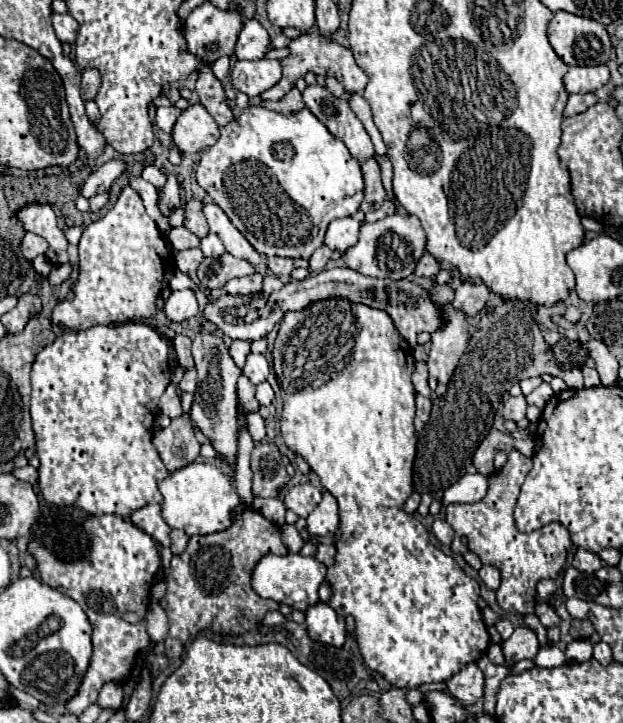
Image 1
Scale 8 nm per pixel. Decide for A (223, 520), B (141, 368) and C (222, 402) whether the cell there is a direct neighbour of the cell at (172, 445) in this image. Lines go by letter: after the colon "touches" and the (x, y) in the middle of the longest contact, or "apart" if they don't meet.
A: touches (182, 466)
B: touches (159, 455)
C: touches (191, 421)

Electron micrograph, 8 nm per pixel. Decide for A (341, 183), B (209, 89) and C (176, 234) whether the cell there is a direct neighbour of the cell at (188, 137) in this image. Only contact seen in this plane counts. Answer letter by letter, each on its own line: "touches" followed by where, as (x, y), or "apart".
A: touches (216, 142)
B: touches (210, 114)
C: apart

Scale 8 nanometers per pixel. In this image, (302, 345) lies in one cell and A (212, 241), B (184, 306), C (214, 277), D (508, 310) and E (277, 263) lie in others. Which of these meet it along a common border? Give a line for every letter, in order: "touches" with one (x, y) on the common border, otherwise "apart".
A: apart
B: apart
C: apart
D: touches (414, 460)
E: apart

